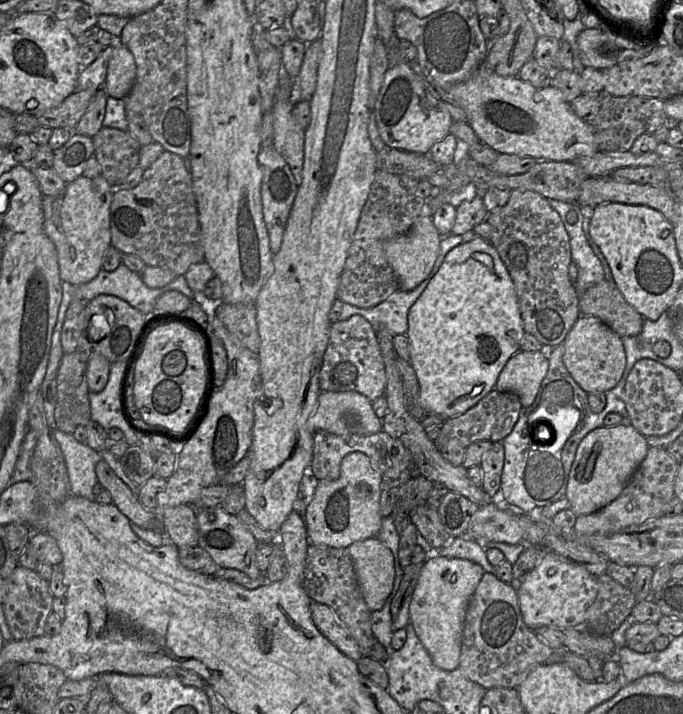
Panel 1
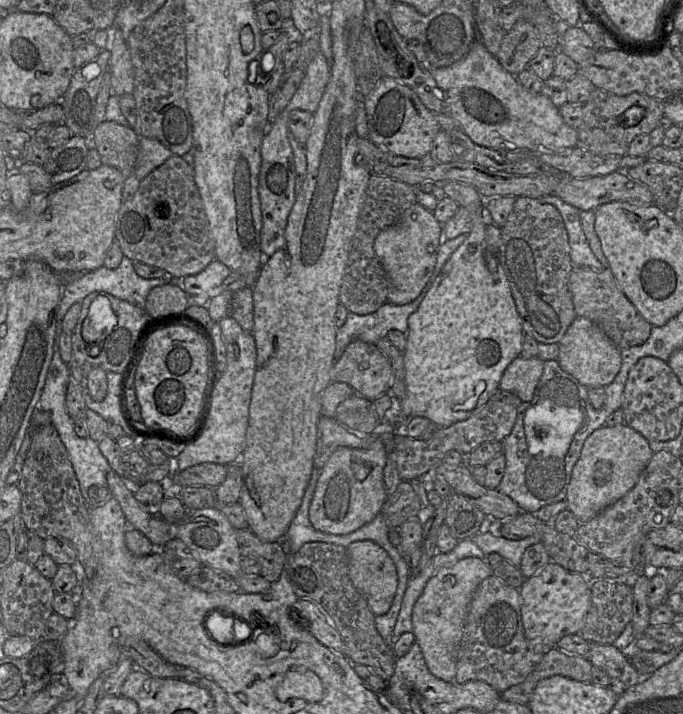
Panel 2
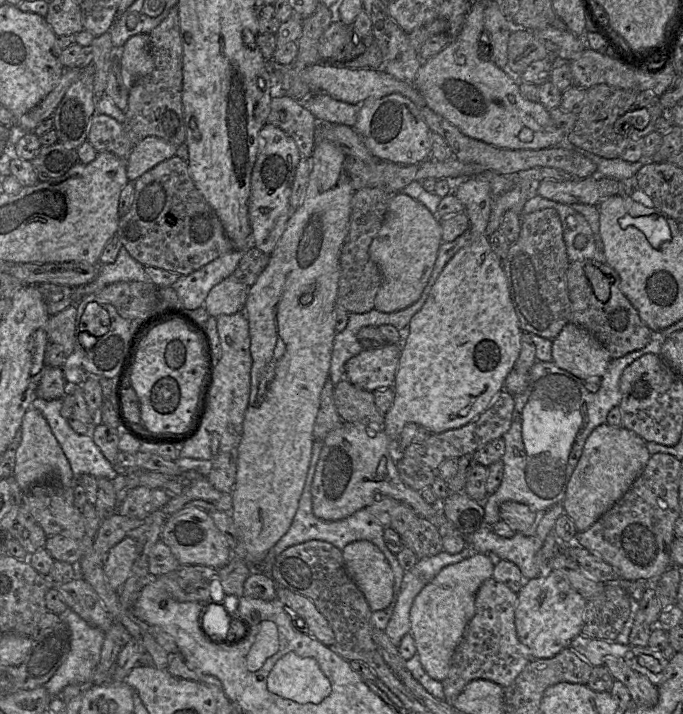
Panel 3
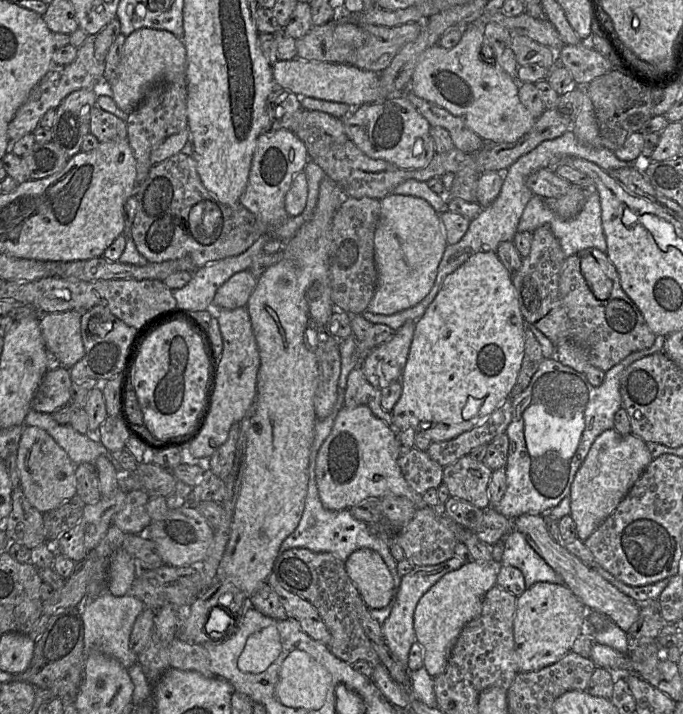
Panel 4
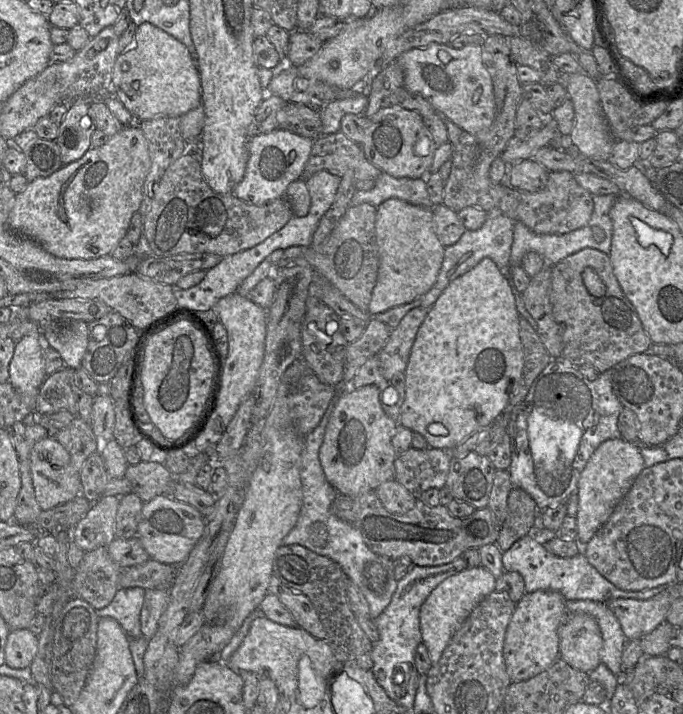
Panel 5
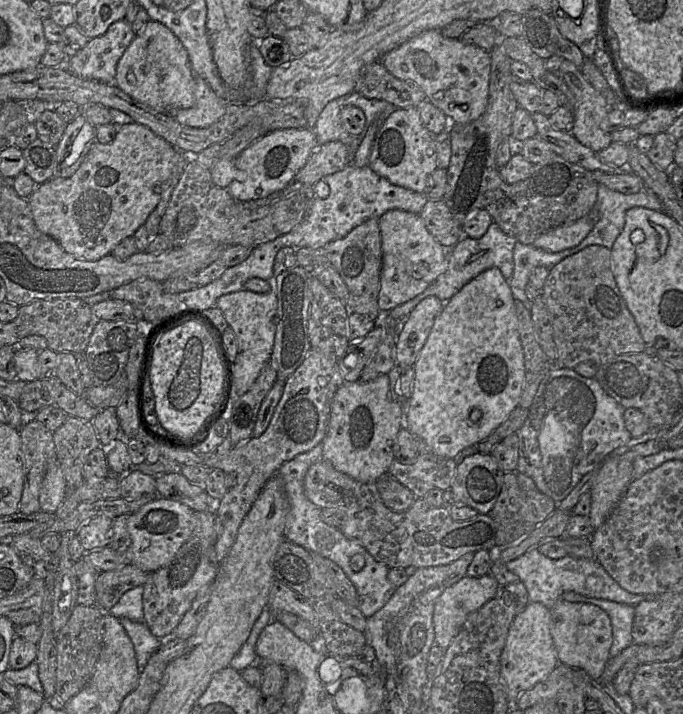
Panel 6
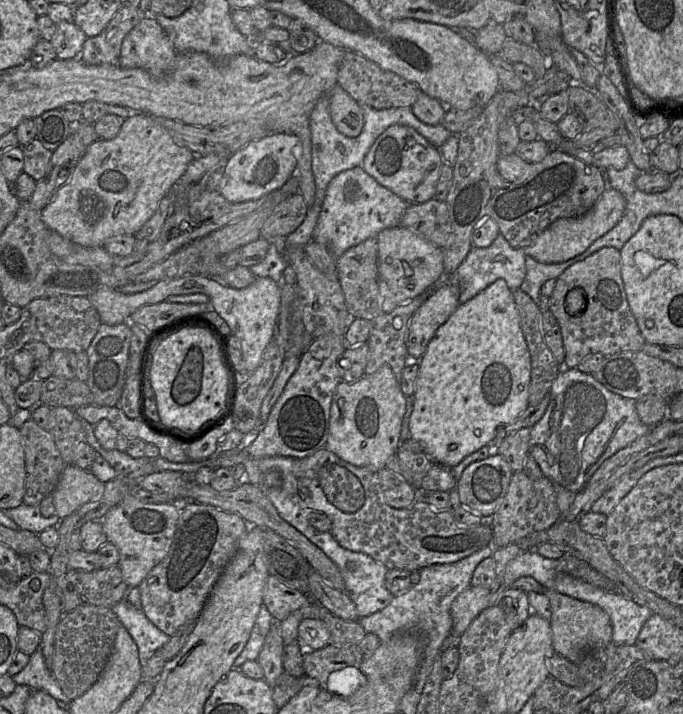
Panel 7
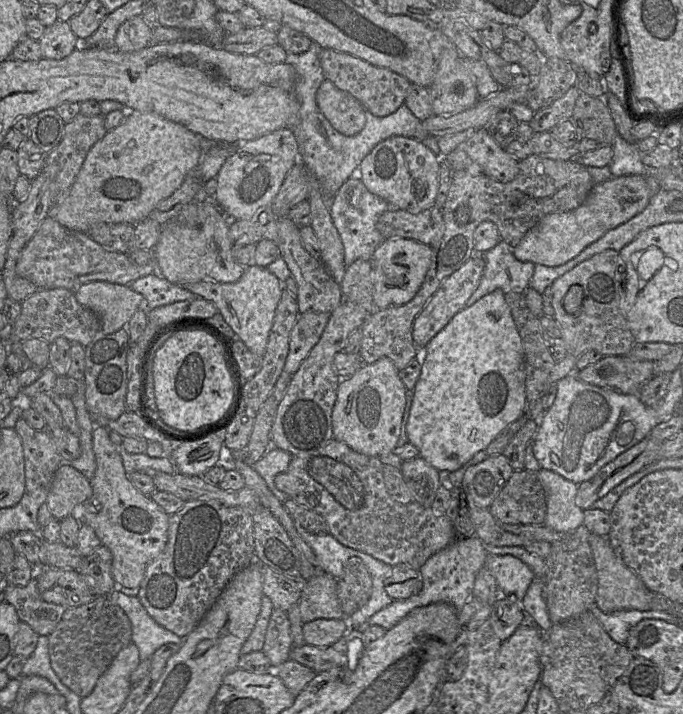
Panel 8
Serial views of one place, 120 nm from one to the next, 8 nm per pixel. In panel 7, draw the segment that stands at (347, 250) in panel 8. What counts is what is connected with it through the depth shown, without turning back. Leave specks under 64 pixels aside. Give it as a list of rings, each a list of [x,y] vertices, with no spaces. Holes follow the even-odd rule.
[[[362,165],[337,174],[329,183],[312,240],[328,247],[335,257],[386,228],[400,225],[409,203],[379,184]]]

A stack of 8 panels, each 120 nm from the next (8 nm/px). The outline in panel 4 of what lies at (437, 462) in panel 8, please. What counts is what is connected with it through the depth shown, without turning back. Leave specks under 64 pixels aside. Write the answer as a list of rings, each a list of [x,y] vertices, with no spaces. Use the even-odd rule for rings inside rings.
[[[479,252],[445,277],[434,300],[415,322],[402,376],[402,392],[392,413],[396,431],[413,428],[431,442],[451,440],[488,418],[506,399],[516,383],[524,356],[524,318],[511,273],[495,252]]]

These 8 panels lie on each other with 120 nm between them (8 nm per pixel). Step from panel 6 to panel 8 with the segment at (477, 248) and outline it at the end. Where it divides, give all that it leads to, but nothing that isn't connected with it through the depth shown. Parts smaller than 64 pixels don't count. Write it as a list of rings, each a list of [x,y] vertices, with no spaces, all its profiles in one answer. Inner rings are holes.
[[[503,240],[485,252],[483,257],[483,275],[478,288],[466,301],[465,307],[473,305],[496,289],[501,289],[504,293],[522,293],[529,285],[536,264],[518,260],[513,254],[513,248]]]

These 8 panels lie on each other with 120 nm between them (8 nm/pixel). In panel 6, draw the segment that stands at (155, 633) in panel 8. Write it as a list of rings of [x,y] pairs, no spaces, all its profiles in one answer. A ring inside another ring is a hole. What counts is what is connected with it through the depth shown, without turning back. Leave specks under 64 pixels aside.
[[[126,617],[119,618],[119,621],[134,645],[137,666],[141,673],[149,658],[157,652],[164,640],[155,637],[145,622],[135,622]]]

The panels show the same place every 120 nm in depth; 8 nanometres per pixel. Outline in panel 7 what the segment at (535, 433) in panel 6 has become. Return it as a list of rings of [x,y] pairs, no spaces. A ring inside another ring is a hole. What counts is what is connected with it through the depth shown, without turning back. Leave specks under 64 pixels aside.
[[[562,367],[549,389],[548,396],[550,400],[544,415],[531,428],[528,454],[532,456],[532,458],[536,461],[544,477],[551,480],[552,483],[557,483],[562,487],[564,487],[565,489],[567,489],[568,491],[573,493],[579,492],[588,483],[591,476],[595,473],[595,471],[600,467],[600,465],[605,460],[607,460],[609,457],[617,453],[619,450],[629,446],[632,442],[634,442],[639,437],[647,434],[651,429],[651,427],[643,424],[639,419],[636,411],[635,400],[622,397],[618,394],[609,391],[605,386],[603,386],[600,382],[598,382],[593,377],[593,375],[589,373],[582,373],[577,368],[567,369]]]

